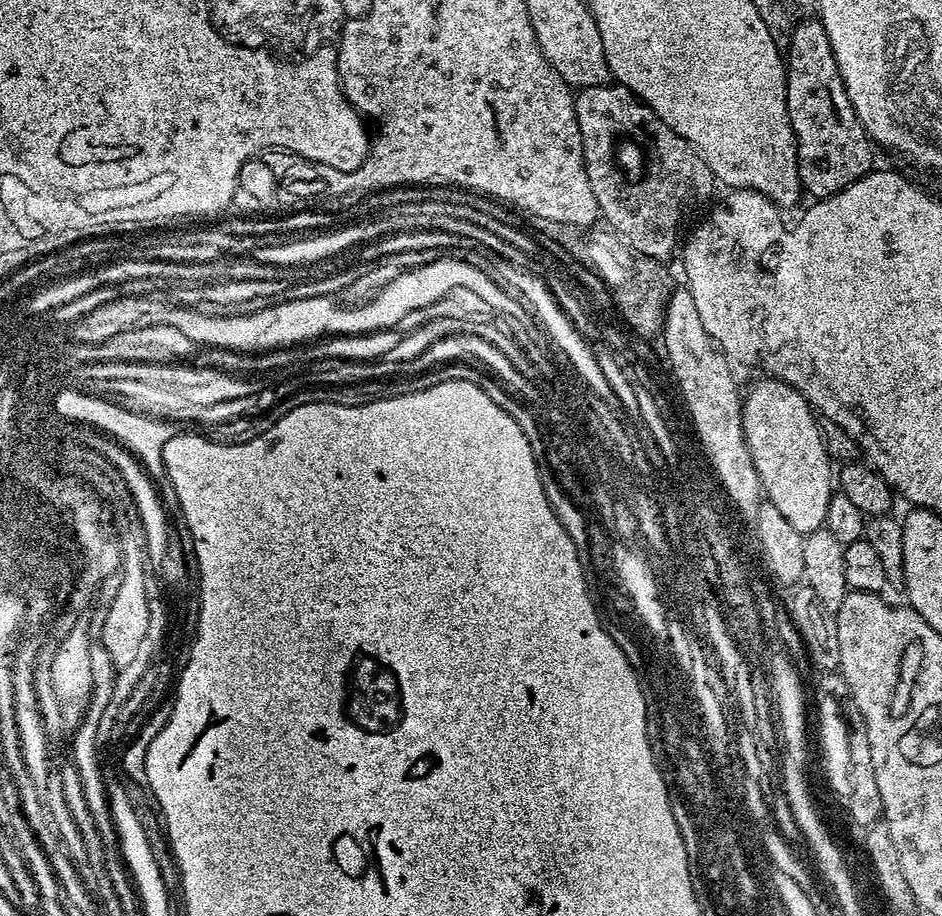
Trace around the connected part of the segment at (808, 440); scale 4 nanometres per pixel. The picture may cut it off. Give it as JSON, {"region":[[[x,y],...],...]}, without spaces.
{"region":[[[760,379],[764,380],[758,381],[742,400],[744,442],[767,503],[778,506],[794,530],[807,534],[824,527],[826,510],[834,495],[834,464],[820,437],[817,413],[808,399],[783,380]]]}

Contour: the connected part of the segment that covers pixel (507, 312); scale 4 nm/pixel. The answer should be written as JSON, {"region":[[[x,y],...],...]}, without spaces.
{"region":[[[443,258],[437,259],[435,263],[423,265],[421,268],[409,267],[400,276],[394,278],[393,281],[377,291],[375,295],[371,297],[363,305],[364,308],[364,320],[368,326],[375,326],[380,330],[391,329],[391,324],[395,320],[400,320],[403,316],[408,316],[415,313],[417,310],[430,307],[432,303],[438,302],[444,295],[450,294],[452,290],[460,286],[462,282],[471,282],[473,285],[478,286],[483,301],[486,302],[486,306],[493,313],[501,312],[505,321],[510,318],[514,318],[515,321],[519,321],[520,327],[525,333],[530,334],[533,338],[541,335],[542,329],[536,325],[536,320],[527,312],[525,305],[519,300],[515,300],[508,292],[503,292],[498,285],[492,280],[488,279],[485,272],[480,272],[476,268],[471,268],[466,262],[462,262],[458,258],[452,258],[452,260],[443,260]]]}

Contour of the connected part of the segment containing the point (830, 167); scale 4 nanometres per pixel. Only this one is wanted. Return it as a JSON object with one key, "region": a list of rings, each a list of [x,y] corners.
{"region":[[[820,19],[801,20],[795,25],[792,37],[786,44],[786,106],[790,114],[790,126],[796,135],[796,161],[803,191],[812,198],[823,198],[838,194],[846,186],[850,186],[858,178],[873,171],[872,148],[874,141],[868,137],[868,131],[862,126],[858,114],[848,97],[846,86],[842,82],[842,74],[838,70],[838,62],[830,44],[830,38]]]}

